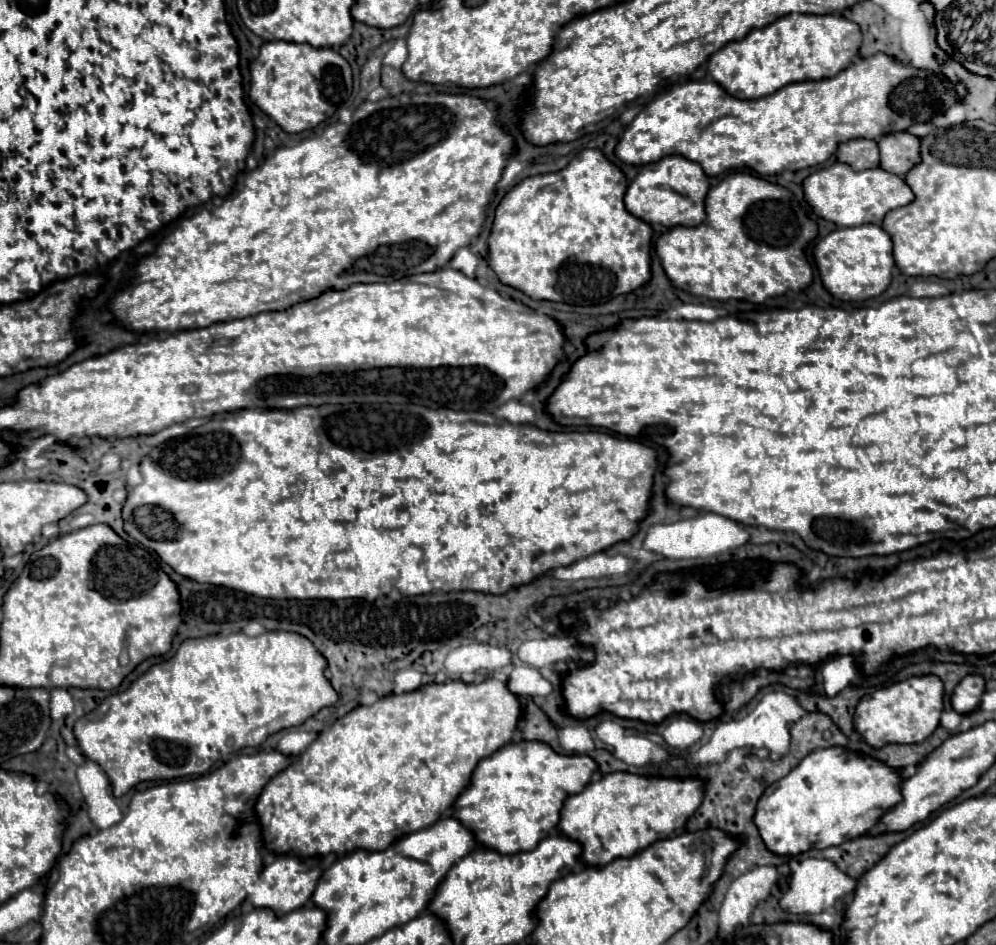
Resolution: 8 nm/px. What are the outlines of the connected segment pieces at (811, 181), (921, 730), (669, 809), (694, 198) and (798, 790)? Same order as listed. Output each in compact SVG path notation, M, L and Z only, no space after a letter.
M835 163L827 169L821 169L809 175L803 181L803 187L805 187L805 199L813 207L813 211L819 217L833 221L835 225L841 225L841 227L857 227L863 223L881 225L883 217L891 209L909 205L915 199L913 191L903 181L903 177L887 173L879 167L865 169L865 171L853 171L845 163Z
M937 675L909 677L901 683L877 689L859 701L855 709L855 729L873 747L883 747L887 743L921 743L939 725L943 693L943 681Z
M609 773L599 779L593 779L581 793L567 797L561 809L559 829L565 837L575 839L583 845L583 861L587 865L607 865L619 857L631 857L637 851L645 849L647 845L667 839L675 835L679 829L685 827L687 819L695 809L701 805L705 797L705 781L697 777L649 777L649 775L635 775L635 773Z
M679 155L663 157L661 161L643 165L625 193L625 207L645 223L661 223L665 227L685 225L695 227L705 221L705 197L709 191L709 179L701 165L687 161Z
M845 747L817 749L815 753L809 753L787 777L765 789L763 797L757 803L755 823L767 849L777 855L797 855L813 847L825 849L831 845L841 845L849 839L865 835L865 831L873 829L881 821L883 813L891 811L899 803L901 783L901 771L883 765L883 761L863 757L861 753L849 751Z

